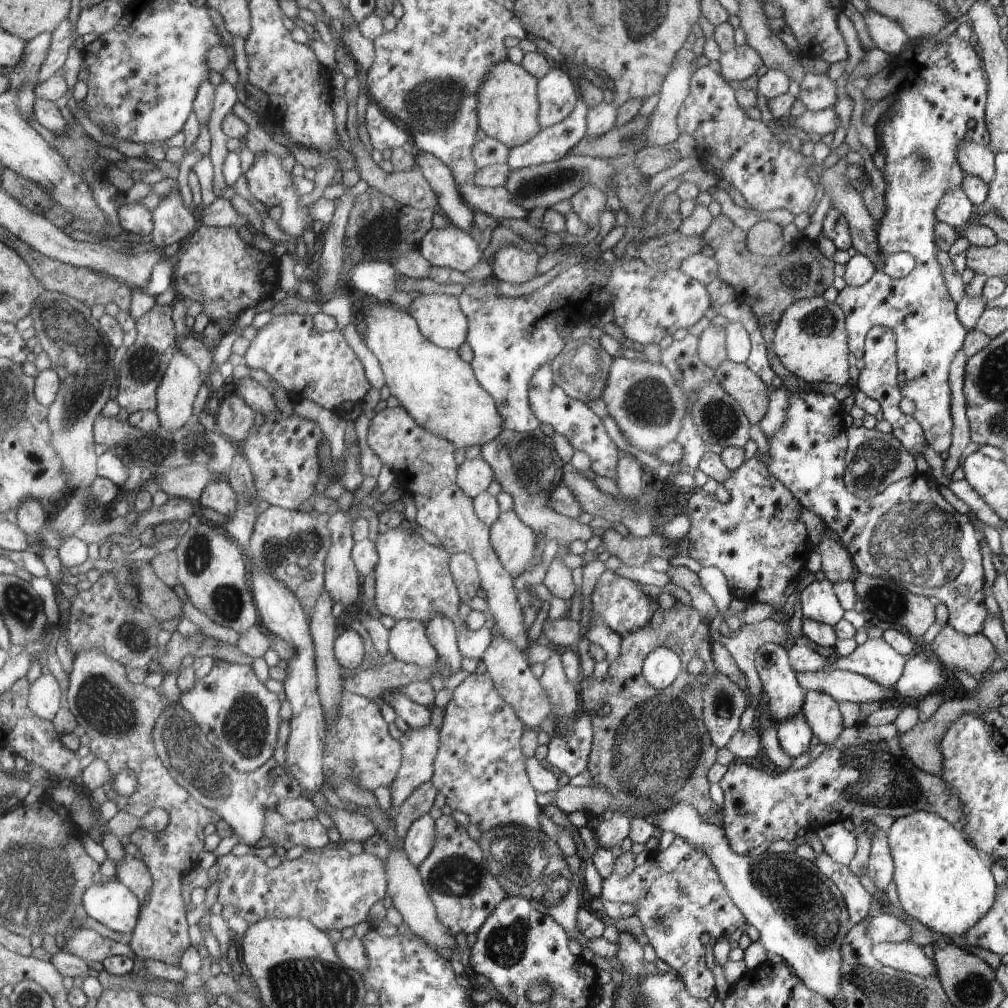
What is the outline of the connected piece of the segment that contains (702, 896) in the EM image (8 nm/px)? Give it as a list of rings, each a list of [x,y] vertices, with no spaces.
[[[676,836],[663,852],[654,852],[644,864],[637,866],[632,874],[622,876],[613,872],[607,879],[603,879],[600,896],[605,901],[638,906],[635,915],[642,921],[644,934],[648,936],[657,958],[664,960],[672,970],[676,970],[690,994],[701,1000],[710,998],[710,994],[714,992],[714,974],[708,970],[704,962],[706,948],[702,944],[702,934],[710,934],[715,940],[722,940],[724,937],[730,939],[735,930],[740,928],[741,931],[745,931],[749,926],[725,883],[721,881],[717,867],[709,855],[702,849],[694,848],[681,836]]]

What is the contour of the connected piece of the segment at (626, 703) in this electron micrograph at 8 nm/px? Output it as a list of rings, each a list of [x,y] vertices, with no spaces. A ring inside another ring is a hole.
[[[676,600],[671,610],[659,608],[649,624],[625,634],[621,638],[621,651],[616,660],[610,663],[608,672],[600,678],[592,675],[585,677],[578,687],[580,710],[592,716],[594,726],[593,748],[589,754],[588,772],[592,782],[609,790],[620,799],[621,805],[616,813],[634,819],[637,813],[662,813],[678,803],[685,802],[695,806],[700,816],[717,827],[723,827],[722,806],[716,805],[708,794],[708,766],[716,762],[716,752],[719,748],[714,746],[712,736],[704,721],[704,702],[701,697],[702,687],[716,673],[712,661],[712,642],[708,635],[709,624],[703,621],[703,616],[694,608],[684,606]],[[664,646],[680,654],[682,669],[677,678],[666,689],[656,690],[651,687],[643,675],[643,662],[645,656],[656,648]],[[692,658],[702,658],[705,667],[700,674],[692,674],[687,666]],[[608,704],[610,712],[607,716],[600,716],[600,708]]]

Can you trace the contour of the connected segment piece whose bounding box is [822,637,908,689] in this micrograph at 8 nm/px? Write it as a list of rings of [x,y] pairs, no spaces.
[[[882,637],[866,639],[849,655],[832,658],[830,665],[822,670],[842,669],[850,671],[887,689],[894,688],[896,681],[902,676],[908,656],[896,652]]]

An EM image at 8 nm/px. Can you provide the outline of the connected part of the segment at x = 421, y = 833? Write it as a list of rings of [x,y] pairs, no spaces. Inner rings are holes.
[[[429,814],[416,819],[403,840],[403,851],[417,867],[426,860],[436,844],[436,821]]]

